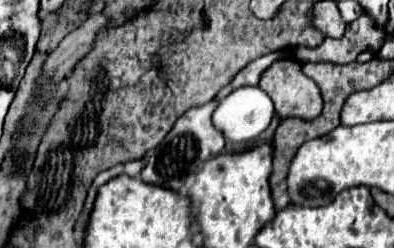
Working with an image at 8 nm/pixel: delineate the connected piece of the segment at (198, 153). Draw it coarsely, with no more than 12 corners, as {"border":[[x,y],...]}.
{"border":[[219,101],[189,109],[147,153],[145,183],[179,191],[223,151]]}

